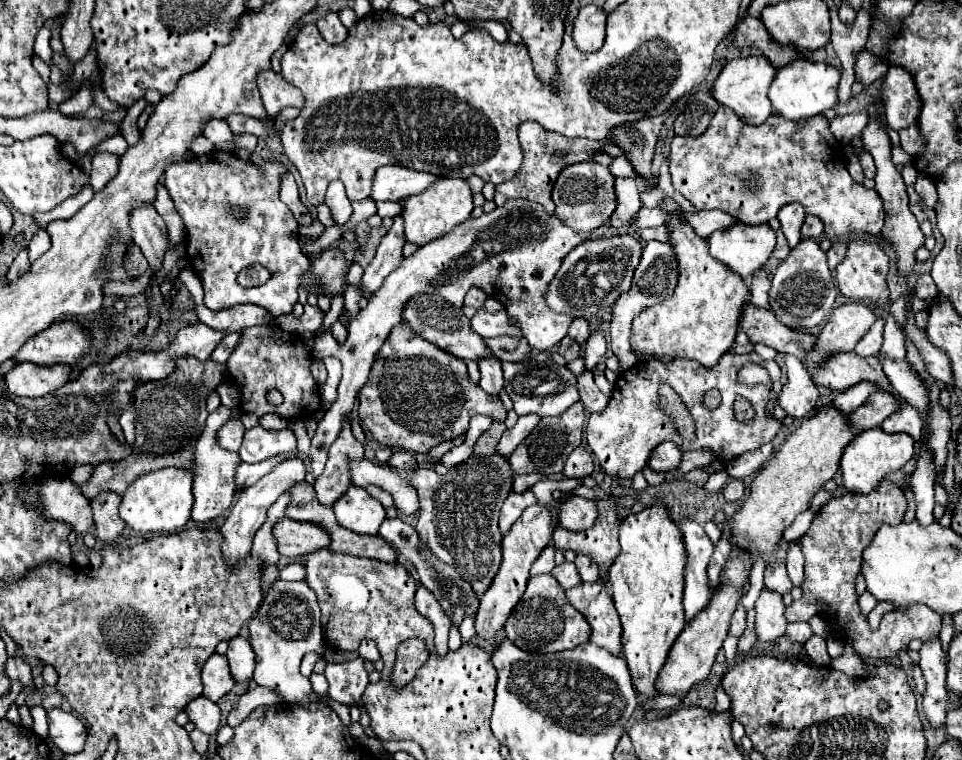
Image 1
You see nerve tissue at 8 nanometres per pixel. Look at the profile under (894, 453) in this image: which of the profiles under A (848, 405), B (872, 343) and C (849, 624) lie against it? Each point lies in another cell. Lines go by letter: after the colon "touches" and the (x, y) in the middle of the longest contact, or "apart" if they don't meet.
A: apart
B: apart
C: touches (864, 493)

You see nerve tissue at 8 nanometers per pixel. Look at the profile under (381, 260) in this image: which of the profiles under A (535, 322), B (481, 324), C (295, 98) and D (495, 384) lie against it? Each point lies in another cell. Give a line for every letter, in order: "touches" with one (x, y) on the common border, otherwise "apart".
A: touches (388, 274)
B: apart
C: apart
D: apart

